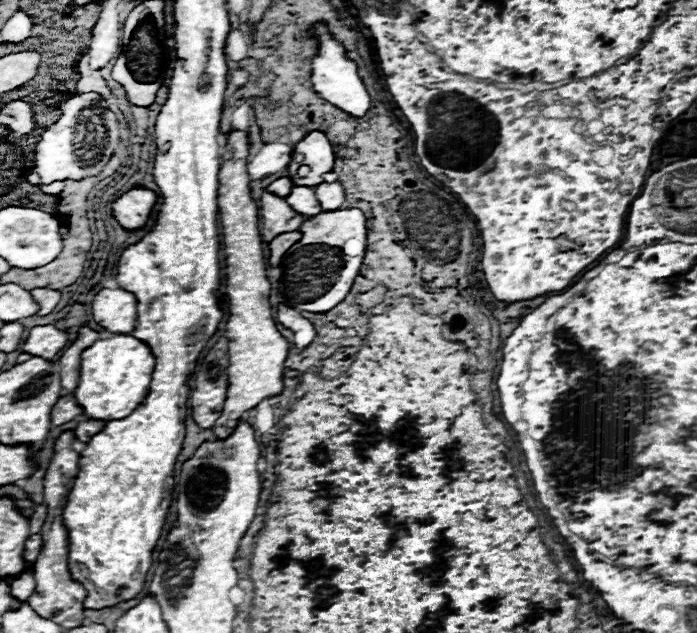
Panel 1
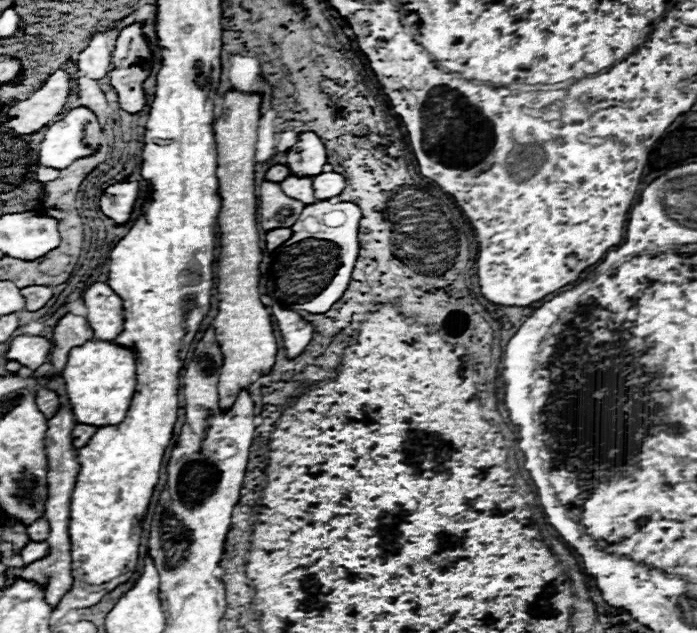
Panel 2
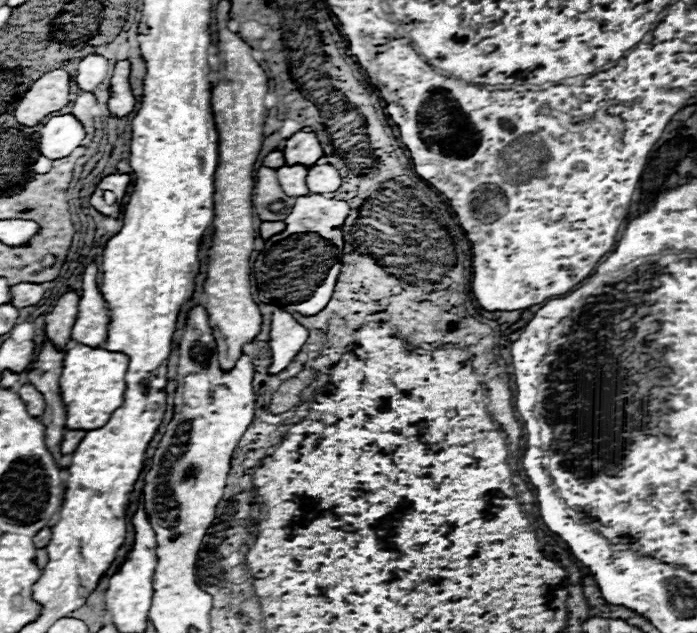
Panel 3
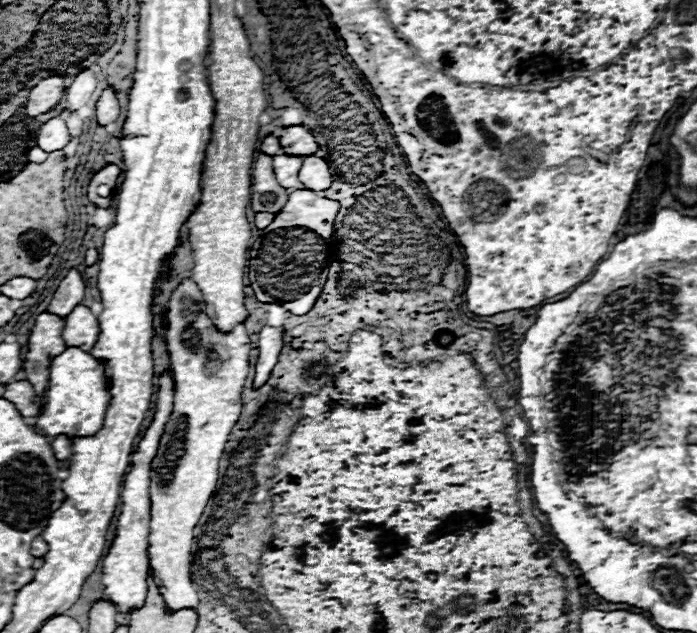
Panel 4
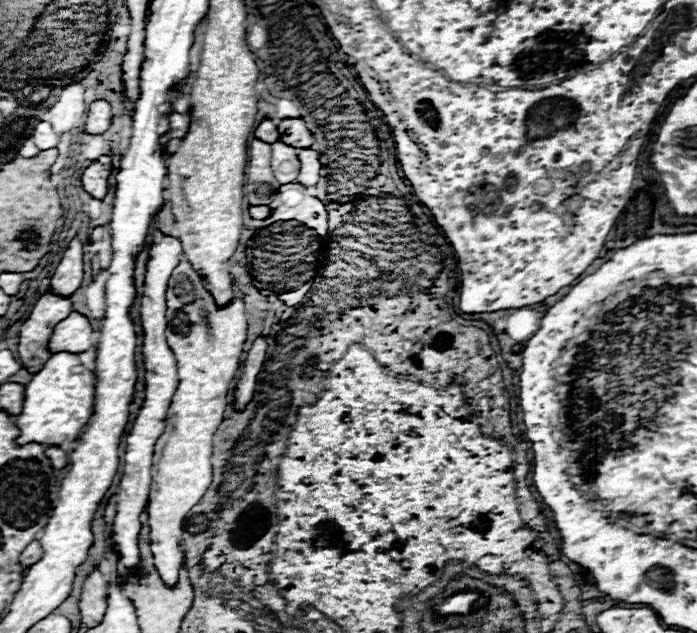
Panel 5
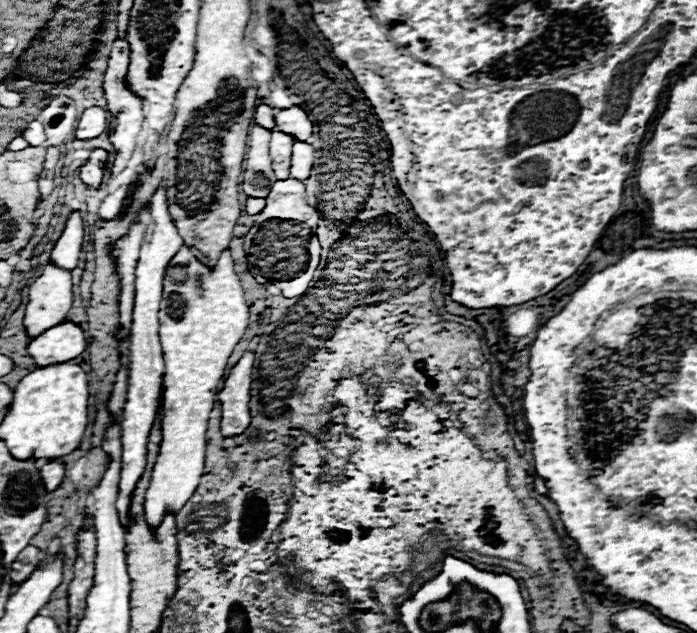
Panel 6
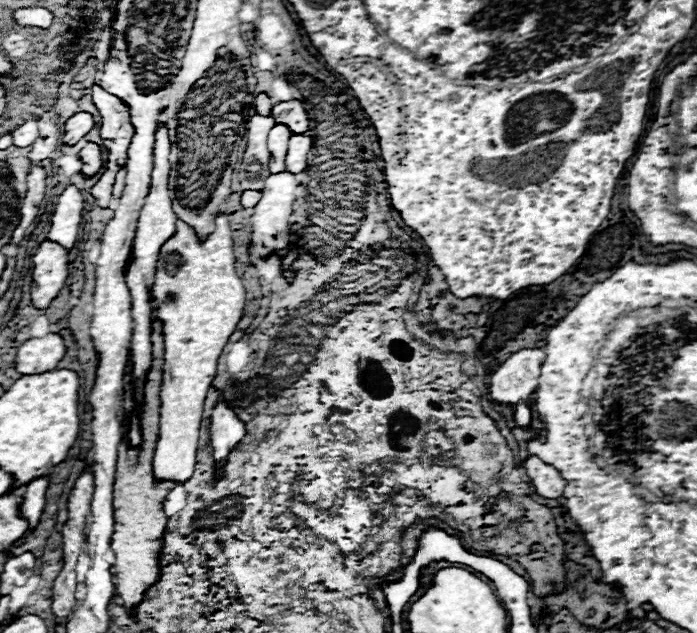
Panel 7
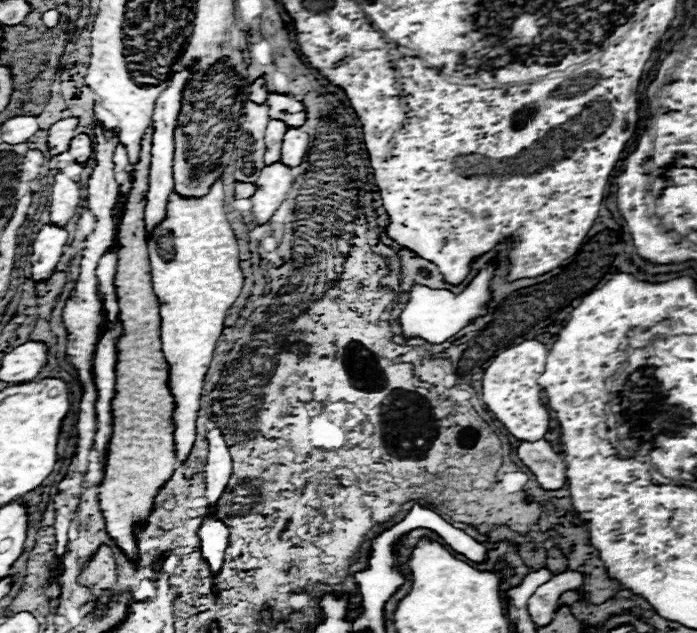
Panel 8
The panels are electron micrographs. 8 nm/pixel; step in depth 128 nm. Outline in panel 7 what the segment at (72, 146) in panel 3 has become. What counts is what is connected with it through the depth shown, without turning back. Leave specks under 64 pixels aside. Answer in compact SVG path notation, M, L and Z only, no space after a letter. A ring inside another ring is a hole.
M24 122L22 126L18 126L12 132L12 138L14 138L14 144L16 146L30 146L30 144L34 144L36 136L38 136L36 122Z

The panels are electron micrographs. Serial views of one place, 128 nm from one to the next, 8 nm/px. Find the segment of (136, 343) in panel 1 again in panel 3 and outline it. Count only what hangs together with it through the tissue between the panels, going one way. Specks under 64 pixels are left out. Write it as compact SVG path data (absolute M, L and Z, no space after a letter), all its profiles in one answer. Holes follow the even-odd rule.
M74 344L68 348L62 360L60 390L62 400L68 408L68 428L70 430L96 430L108 424L114 410L124 402L126 372L130 358L122 352L108 352L104 348L92 348L84 344Z

